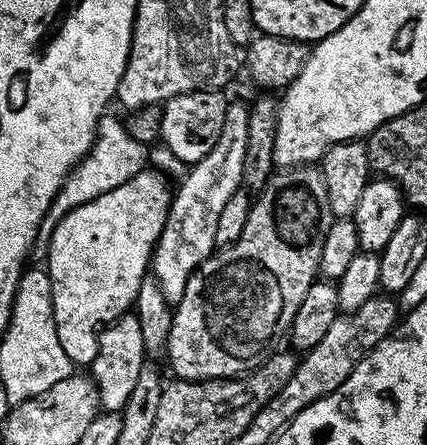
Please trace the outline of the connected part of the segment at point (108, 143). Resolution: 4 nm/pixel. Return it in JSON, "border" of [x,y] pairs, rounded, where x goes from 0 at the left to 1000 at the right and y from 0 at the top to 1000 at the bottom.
{"border":[[[262,258],[239,263],[227,274],[227,301],[218,328],[204,339],[199,355],[152,396],[150,411],[138,420],[119,465],[103,483],[84,537],[77,542],[77,555],[70,560],[70,584],[103,589],[112,580],[126,515],[155,481],[176,465],[194,465],[194,456],[213,456],[213,447],[232,447],[232,438],[251,438],[251,429],[269,429],[269,420],[281,420],[283,413],[297,411],[297,402],[326,393],[342,371],[344,326],[300,301],[283,263],[262,263]]]}

